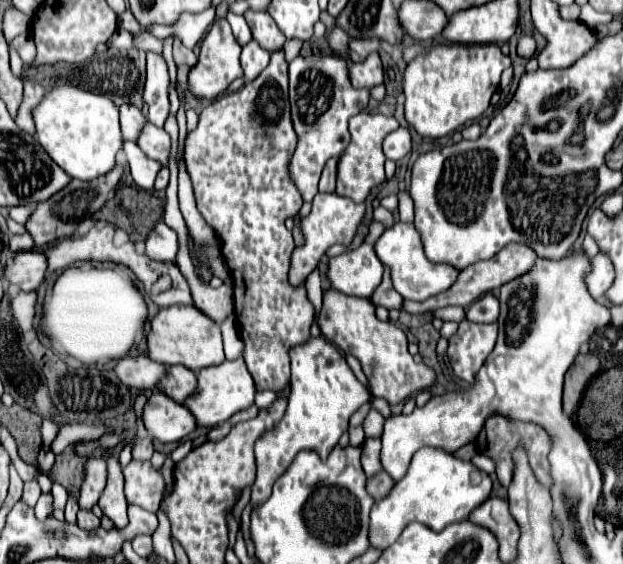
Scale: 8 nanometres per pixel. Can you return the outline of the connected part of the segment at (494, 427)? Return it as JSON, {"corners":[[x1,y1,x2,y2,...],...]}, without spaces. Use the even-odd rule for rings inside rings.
{"corners":[[491,416,491,418,485,422,483,430,479,432,479,438,475,440,477,452,489,456,489,458,495,462,495,466,497,466,495,472,497,472,497,478,499,478,499,482,501,482,503,486,509,486,509,482,511,482,511,478,513,478,513,460,511,460,511,454,513,454,515,446,519,446,519,444,523,444,523,446,527,448,529,464,531,464,531,468,533,468,533,472,535,472,535,476,537,476,537,480,539,480,541,484,545,484,547,488,551,486,549,462,547,462,547,454,549,454,549,450,551,450,551,438,549,438,549,434,547,434,541,426,535,426,535,424,531,424,531,422,521,422,521,420,507,420,507,418,503,418,503,416]]}

